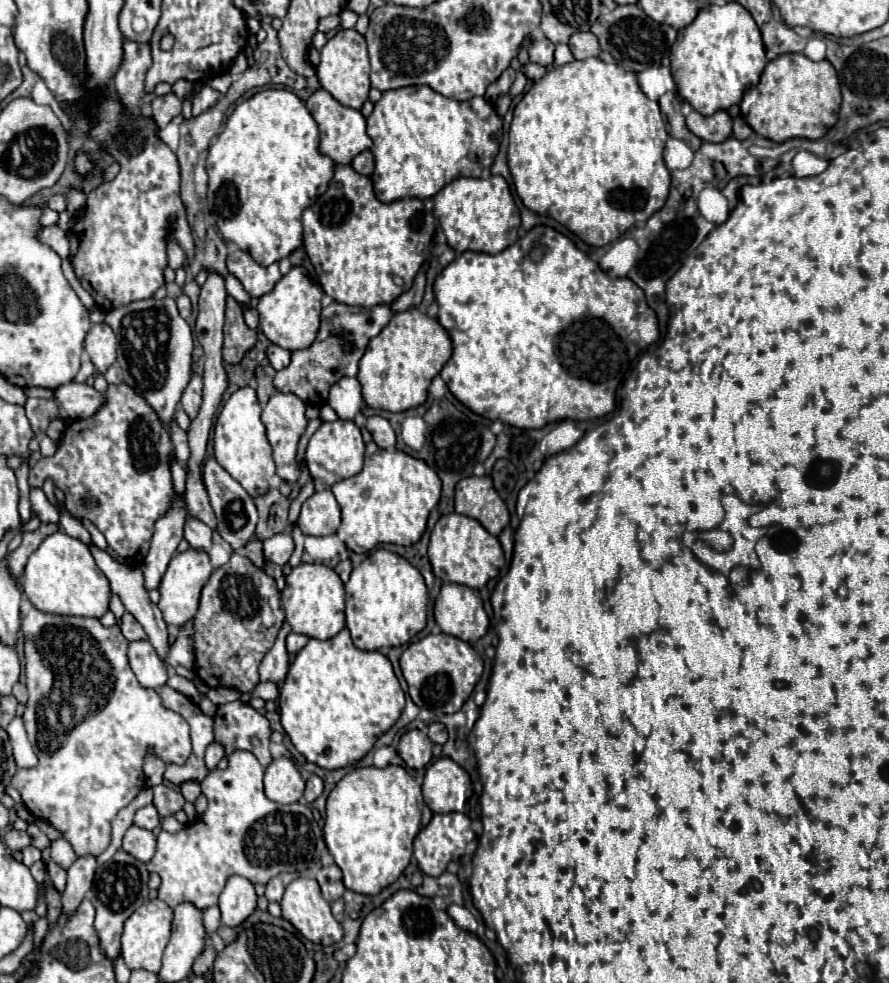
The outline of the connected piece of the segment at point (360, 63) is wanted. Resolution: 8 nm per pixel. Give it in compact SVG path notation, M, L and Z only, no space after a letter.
M339 29L321 49L321 63L317 67L317 77L323 89L327 89L341 105L361 109L369 97L369 55L367 43L355 29Z

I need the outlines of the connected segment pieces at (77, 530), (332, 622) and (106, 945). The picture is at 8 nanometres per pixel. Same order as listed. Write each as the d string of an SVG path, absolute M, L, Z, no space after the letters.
M57 501L55 507L57 507L57 511L59 511L59 525L61 525L61 529L63 529L67 535L71 535L71 537L75 537L75 539L79 539L79 541L83 541L83 543L89 545L91 535L89 535L89 531L83 527L83 523L81 523L79 519L75 519L59 501Z
M299 563L293 567L283 589L283 609L295 633L313 639L331 639L345 627L345 589L339 575L323 563Z
M117 851L109 863L97 867L95 883L89 893L89 899L97 911L93 927L99 937L101 951L111 961L115 961L121 955L119 937L123 931L123 923L129 919L129 915L131 915L131 911L135 911L135 907L141 907L147 901L147 877L149 877L147 867L143 863L139 863L137 859L133 859L125 851Z

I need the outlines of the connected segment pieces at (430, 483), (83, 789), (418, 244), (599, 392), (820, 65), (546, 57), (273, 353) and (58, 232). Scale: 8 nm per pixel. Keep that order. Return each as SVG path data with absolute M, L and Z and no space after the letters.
M371 441L365 449L365 467L361 473L331 485L331 491L341 507L339 539L351 551L367 553L379 543L417 543L425 531L431 509L439 501L441 479L423 459L397 449L381 449Z
M31 607L21 621L23 651L25 651L25 683L29 701L25 705L23 721L37 755L37 765L31 769L17 769L11 785L23 797L27 809L43 821L55 825L71 843L77 855L101 855L111 837L113 817L127 807L145 787L143 759L147 747L153 745L161 759L185 763L191 755L191 739L187 721L161 705L155 689L145 689L135 679L129 661L123 633L117 625L103 627L99 619L51 615Z
M335 165L335 175L329 189L303 213L303 247L315 267L319 283L327 295L337 303L353 307L375 307L393 303L407 291L427 261L431 251L431 237L435 231L433 213L423 207L421 199L399 199L381 203L373 193L373 183L367 175L357 173L351 165Z
M537 225L531 231L527 231L521 239L517 239L511 247L503 249L497 255L489 253L475 253L475 251L465 251L457 259L453 259L443 273L439 275L439 281L435 279L435 299L439 303L439 323L449 331L451 341L453 341L453 355L441 369L441 377L447 383L449 391L471 411L495 421L501 419L503 423L509 423L519 429L541 429L547 423L563 421L563 419L573 419L573 421L585 421L585 419L595 419L611 413L615 409L615 389L619 387L621 379L625 373L631 369L631 363L639 355L641 349L647 345L655 343L659 337L659 325L657 325L657 315L655 311L647 305L645 293L629 279L629 277L609 277L595 261L587 257L577 245L565 237L563 233L555 231L553 227L547 225Z
M779 55L765 65L759 85L745 91L741 115L755 133L771 141L787 141L793 137L823 139L837 123L841 107L839 79L829 61L811 61L805 55Z
M539 37L529 45L529 57L533 63L539 63L539 65L551 65L553 51L555 51L555 45L545 37Z
M269 345L267 357L269 357L271 365L279 371L279 369L283 369L283 367L289 365L289 361L291 361L291 351L287 351L287 349L279 347L279 345Z
M57 225L45 227L43 233L41 233L41 241L47 243L53 251L57 251L61 259L69 257L69 239L67 239L67 233L63 229L59 229Z

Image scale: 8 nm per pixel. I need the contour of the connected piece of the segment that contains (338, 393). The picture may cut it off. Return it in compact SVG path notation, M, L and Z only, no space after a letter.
M343 377L339 383L335 383L327 403L339 415L339 419L353 419L363 407L361 385L357 377Z

